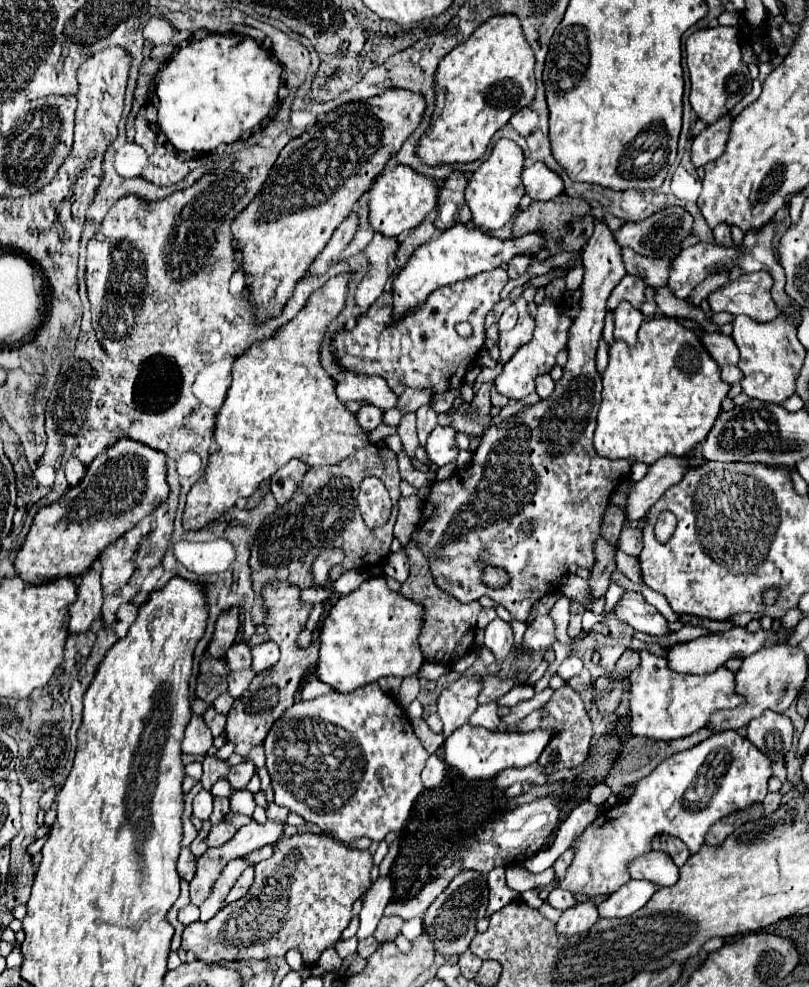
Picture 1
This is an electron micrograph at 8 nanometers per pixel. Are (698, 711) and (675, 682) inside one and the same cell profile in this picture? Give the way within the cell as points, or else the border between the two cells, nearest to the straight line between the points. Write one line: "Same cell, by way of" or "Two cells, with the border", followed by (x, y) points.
Same cell, by way of (685, 699)

